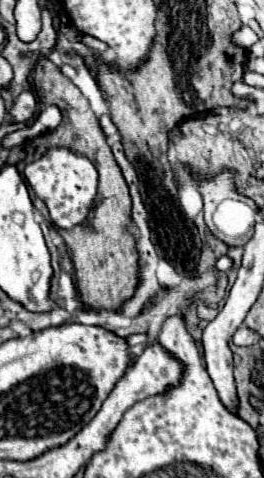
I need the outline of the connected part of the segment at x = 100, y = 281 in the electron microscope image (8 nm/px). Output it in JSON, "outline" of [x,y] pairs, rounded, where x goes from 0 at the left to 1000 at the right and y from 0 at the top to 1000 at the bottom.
{"outline":[[[140,115],[125,136],[125,182],[133,199],[163,220],[208,220],[223,224],[239,253],[216,270],[201,270],[178,282],[155,282],[117,295],[117,308],[102,308],[102,328],[80,341],[117,341],[163,324],[163,316],[193,303],[246,303],[269,308],[284,320],[322,324],[375,358],[375,395],[367,412],[352,421],[352,433],[337,437],[337,450],[314,467],[284,471],[277,479],[216,479],[239,496],[246,513],[269,521],[277,554],[284,554],[284,588],[307,609],[307,630],[330,642],[383,642],[413,651],[443,651],[451,638],[504,617],[504,605],[519,596],[519,525],[511,504],[481,487],[481,467],[496,462],[496,412],[481,383],[458,366],[458,354],[443,349],[420,308],[398,295],[390,274],[375,270],[367,245],[337,224],[330,203],[254,165],[231,144],[178,119]]]}

